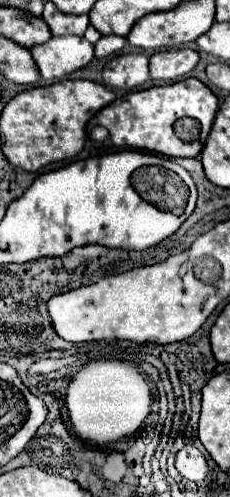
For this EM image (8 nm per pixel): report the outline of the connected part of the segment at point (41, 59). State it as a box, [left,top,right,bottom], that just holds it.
[32,38,94,80]

